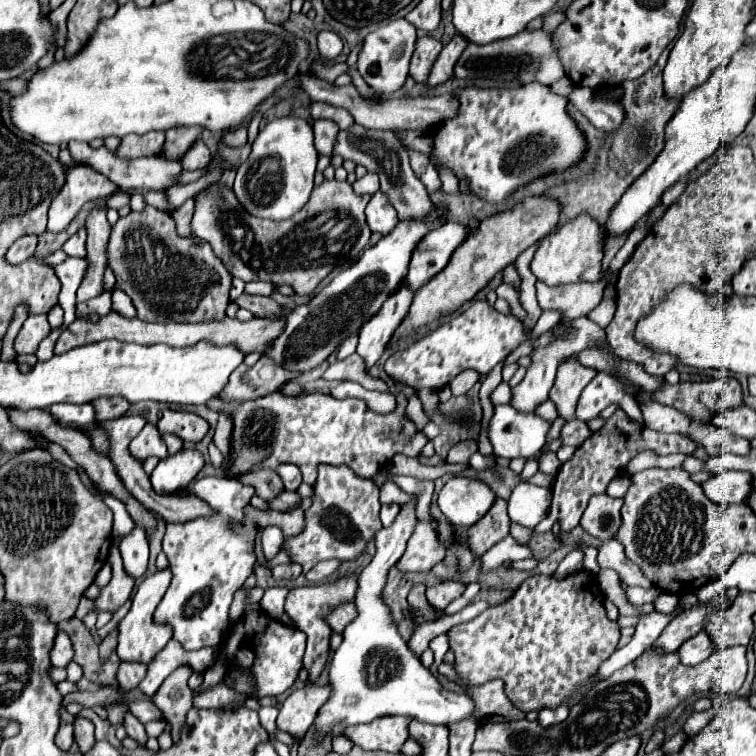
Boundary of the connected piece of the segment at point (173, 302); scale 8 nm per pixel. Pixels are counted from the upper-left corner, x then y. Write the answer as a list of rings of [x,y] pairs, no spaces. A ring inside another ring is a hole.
[[[154,207],[132,211],[112,225],[108,267],[116,275],[116,287],[132,299],[140,321],[200,323],[224,319],[230,303],[228,291],[232,275],[212,253],[210,245],[198,237],[180,237],[174,219]]]

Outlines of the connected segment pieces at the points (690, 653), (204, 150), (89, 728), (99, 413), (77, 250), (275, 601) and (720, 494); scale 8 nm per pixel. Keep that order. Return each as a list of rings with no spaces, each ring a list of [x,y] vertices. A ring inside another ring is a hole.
[[[698,633],[696,637],[692,637],[680,645],[678,657],[680,657],[682,665],[696,665],[696,663],[704,661],[712,651],[714,649],[712,649],[708,637],[704,633]]]
[[[202,139],[196,141],[196,145],[192,145],[186,155],[182,157],[182,167],[186,171],[194,171],[194,169],[204,169],[208,167],[208,163],[212,161],[212,153],[210,149],[202,143]]]
[[[76,719],[74,721],[74,737],[76,737],[76,743],[80,747],[80,753],[82,755],[88,753],[94,747],[94,743],[96,743],[94,725],[90,721],[86,721],[86,719]]]
[[[100,397],[100,399],[92,401],[92,405],[96,407],[96,417],[102,421],[122,417],[130,409],[130,403],[122,397]]]
[[[80,229],[76,235],[72,235],[64,243],[62,251],[70,257],[86,257],[86,229]]]
[[[272,587],[272,589],[266,589],[262,601],[260,601],[260,607],[262,611],[270,617],[270,619],[280,619],[282,617],[282,605],[286,601],[286,595],[288,595],[288,589],[286,587]]]
[[[726,471],[702,483],[704,495],[716,503],[744,503],[752,491],[750,473]]]

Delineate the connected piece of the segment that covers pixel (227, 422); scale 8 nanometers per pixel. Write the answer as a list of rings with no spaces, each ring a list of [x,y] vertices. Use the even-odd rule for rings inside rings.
[[[220,413],[220,421],[214,433],[214,443],[222,451],[222,455],[230,453],[230,435],[232,435],[232,419],[228,413]]]

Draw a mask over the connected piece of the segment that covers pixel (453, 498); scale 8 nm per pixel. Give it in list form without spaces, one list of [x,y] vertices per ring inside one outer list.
[[[470,477],[448,479],[438,495],[440,511],[456,529],[468,529],[478,523],[494,501],[494,491],[484,481]]]

